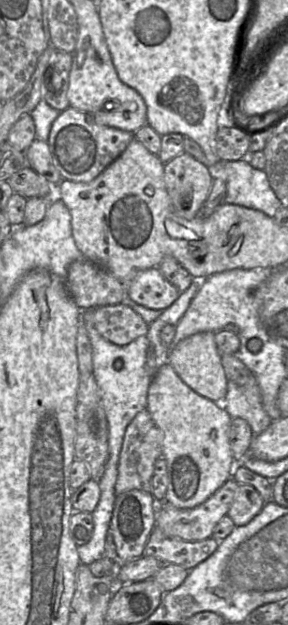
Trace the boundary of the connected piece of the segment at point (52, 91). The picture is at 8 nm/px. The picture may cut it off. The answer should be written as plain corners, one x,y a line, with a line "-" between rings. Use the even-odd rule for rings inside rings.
55,49
42,77
42,98
58,111
69,107
67,90
71,66
72,54

